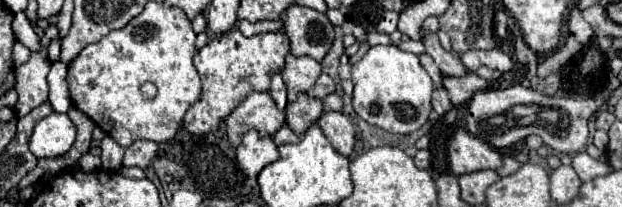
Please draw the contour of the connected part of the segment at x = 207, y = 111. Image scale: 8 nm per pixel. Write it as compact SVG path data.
M232 29L220 37L214 37L206 47L194 55L194 67L202 79L202 95L184 115L182 127L188 133L204 135L214 129L240 105L250 91L268 91L270 79L284 65L284 57L290 51L290 41L284 31L258 33L244 37L238 29Z

